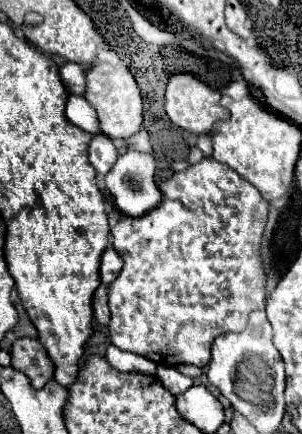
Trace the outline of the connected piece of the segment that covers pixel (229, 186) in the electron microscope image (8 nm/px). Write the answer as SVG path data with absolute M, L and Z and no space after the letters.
M203 158L201 162L191 164L185 172L175 172L171 178L167 178L165 182L159 184L159 190L161 190L163 198L161 198L161 204L157 208L153 208L151 212L147 212L139 218L123 216L117 222L117 226L111 230L113 248L117 250L117 254L125 262L117 280L109 286L109 308L111 308L109 334L111 334L111 342L117 348L127 350L127 352L135 352L135 354L139 354L155 364L163 364L163 366L193 364L193 366L205 368L211 362L211 346L213 346L215 338L221 334L227 334L227 332L241 332L247 326L249 314L253 310L265 308L265 282L267 282L265 278L267 278L267 274L265 274L263 260L261 260L261 240L263 240L269 204L259 196L259 192L253 188L253 184L243 180L239 174L231 172L227 166L219 164L215 158Z

